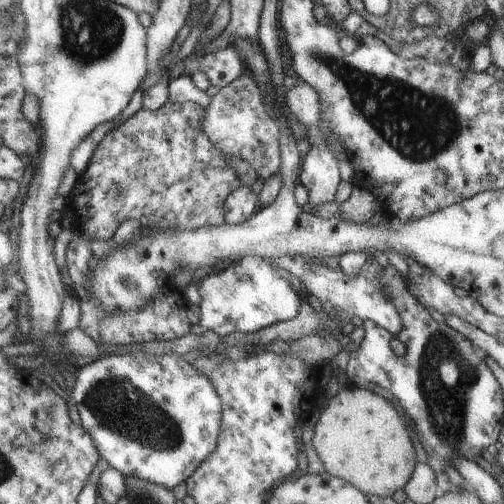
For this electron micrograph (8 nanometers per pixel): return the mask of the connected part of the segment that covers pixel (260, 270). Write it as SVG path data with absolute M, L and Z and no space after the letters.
M247 256L233 262L225 270L207 271L202 274L202 279L199 280L197 286L200 296L198 325L204 332L210 332L217 339L233 332L240 332L241 334L257 332L271 323L291 320L297 314L300 296L291 289L287 277L281 277L278 272L273 273L275 267L267 263L263 257Z

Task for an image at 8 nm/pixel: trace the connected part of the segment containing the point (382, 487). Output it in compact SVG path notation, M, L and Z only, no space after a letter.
M348 385L329 399L323 412L317 412L307 428L313 448L325 471L358 487L363 494L390 497L410 480L415 450L403 420L383 397Z

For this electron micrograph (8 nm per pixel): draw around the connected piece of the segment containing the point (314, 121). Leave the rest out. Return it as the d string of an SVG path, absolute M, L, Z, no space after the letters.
M297 79L293 87L286 90L285 105L291 116L305 128L311 130L320 125L318 94L301 79Z

